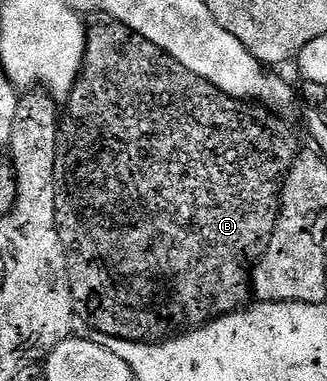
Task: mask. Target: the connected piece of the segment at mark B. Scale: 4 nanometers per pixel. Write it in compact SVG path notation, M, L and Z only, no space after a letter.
M106 17L91 23L87 29L87 57L79 82L66 100L57 137L55 192L57 193L57 229L63 251L67 255L69 289L75 314L99 335L117 337L134 343L157 343L176 333L203 327L222 315L232 315L252 298L251 272L265 253L277 225L279 203L283 200L283 182L293 161L299 156L301 144L295 131L272 108L229 97L205 77L189 73L181 61L169 57L153 41L145 41L133 29Z

